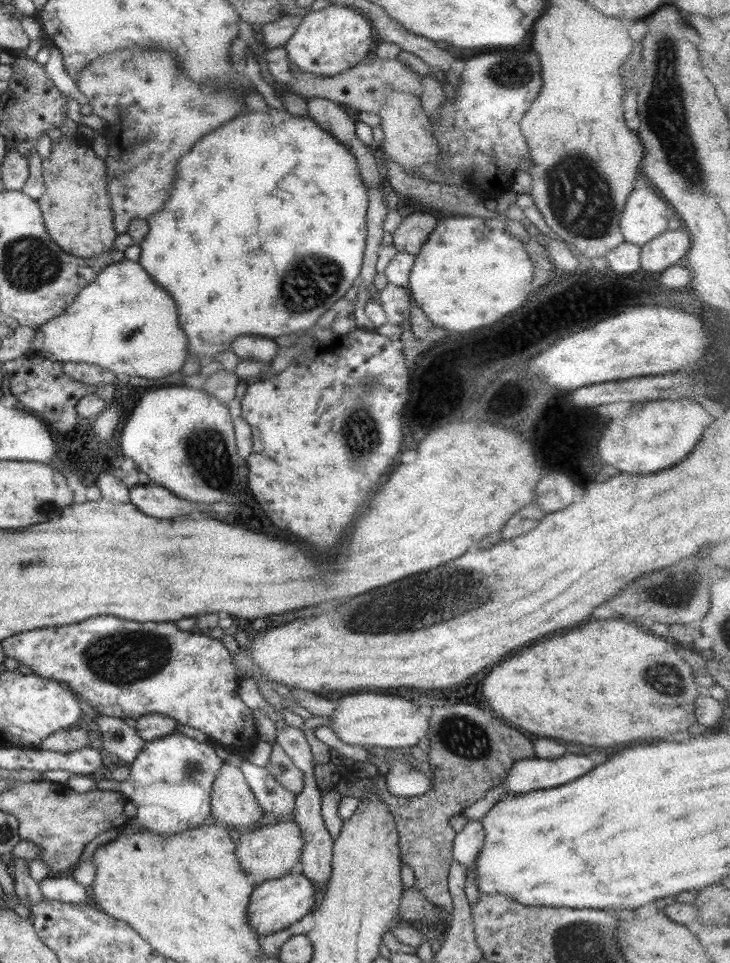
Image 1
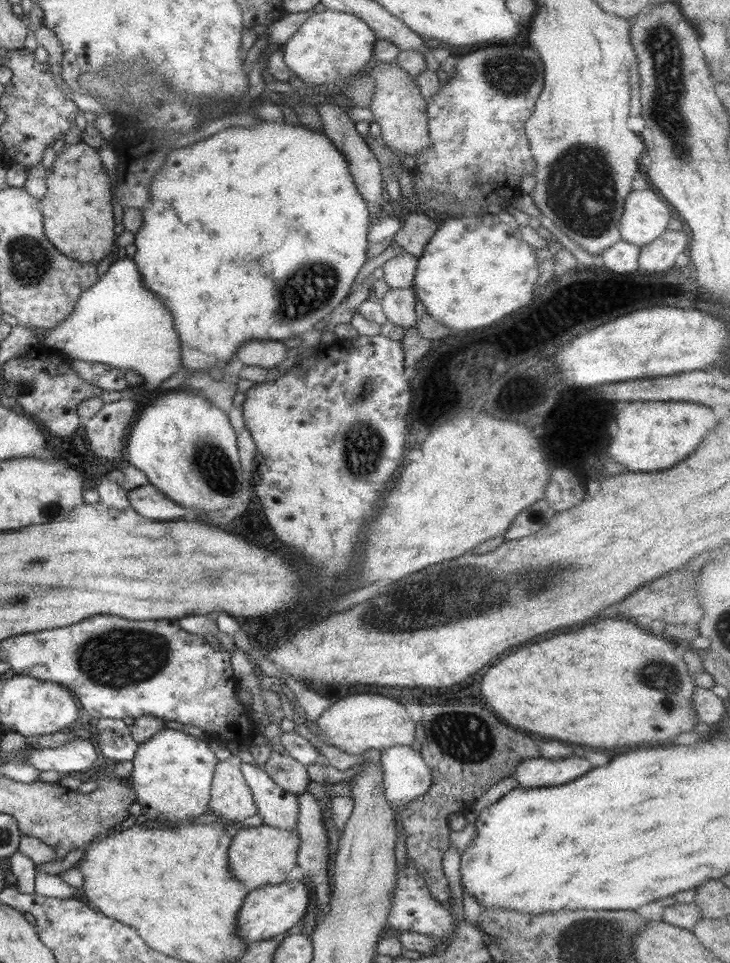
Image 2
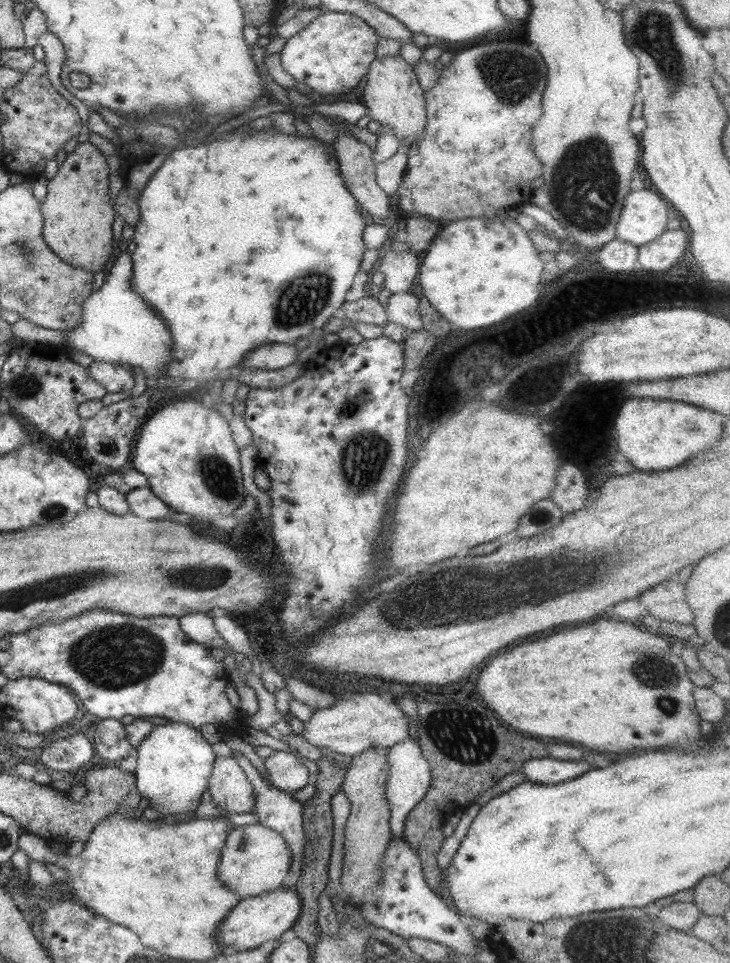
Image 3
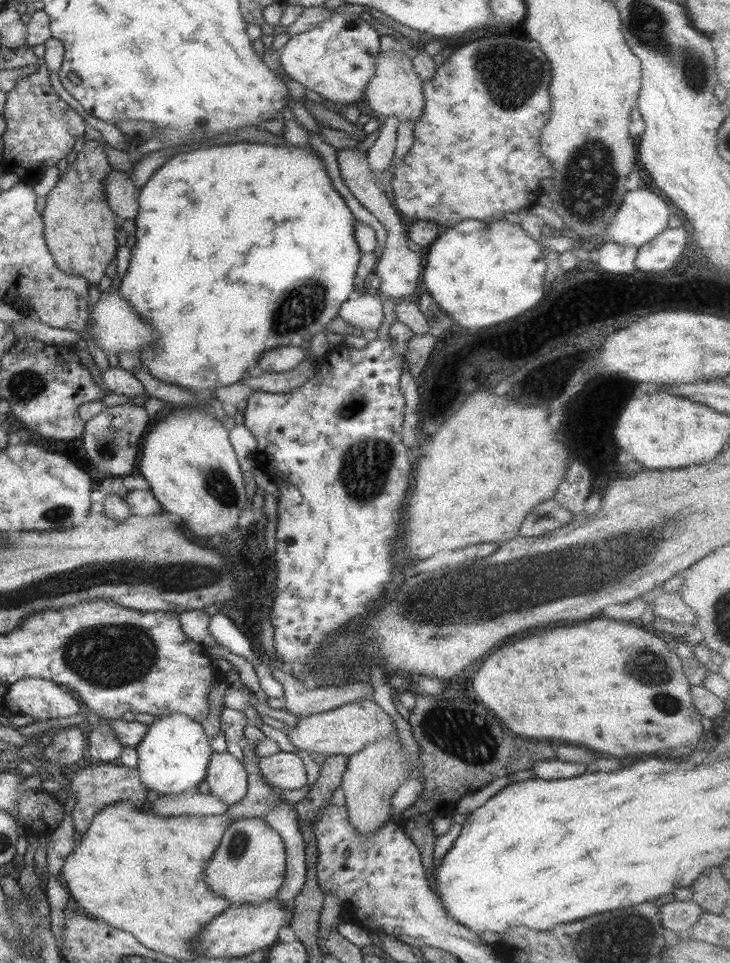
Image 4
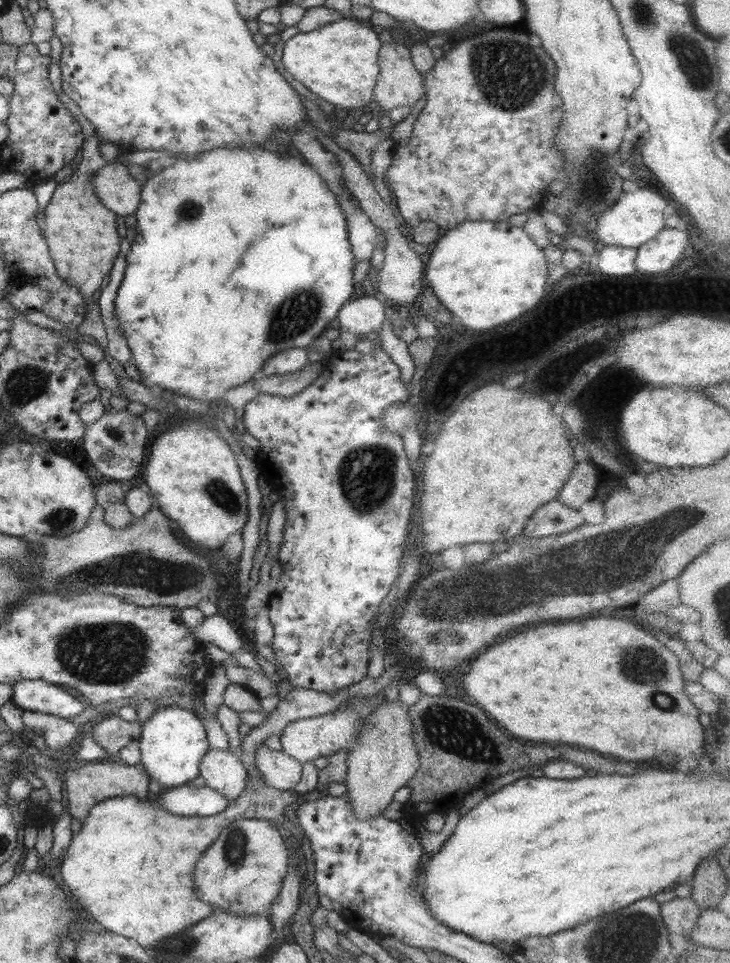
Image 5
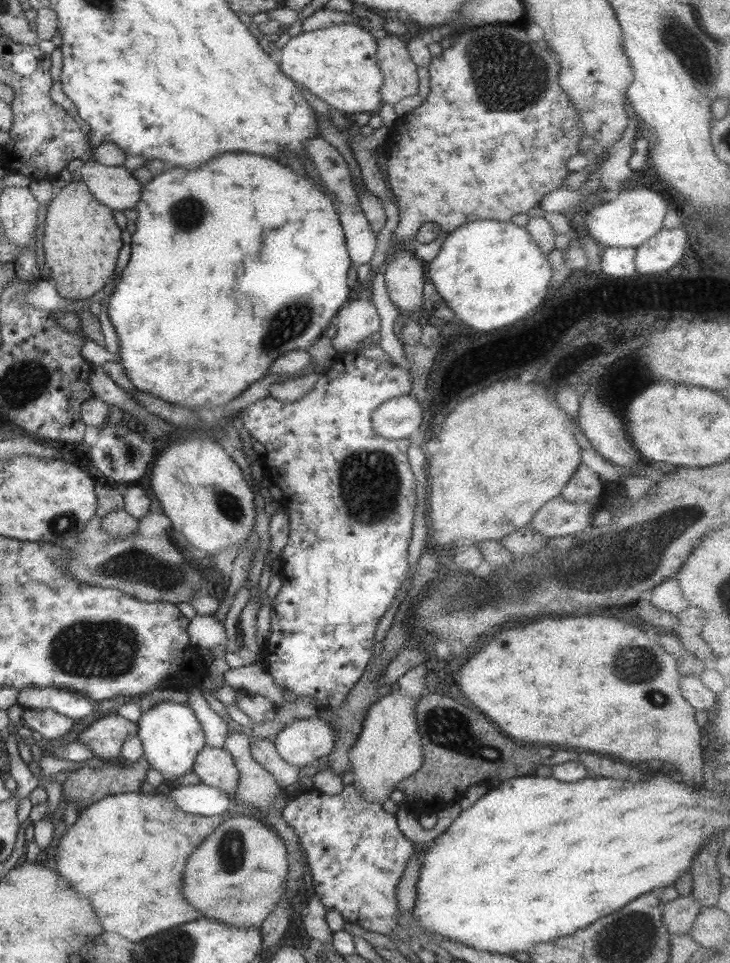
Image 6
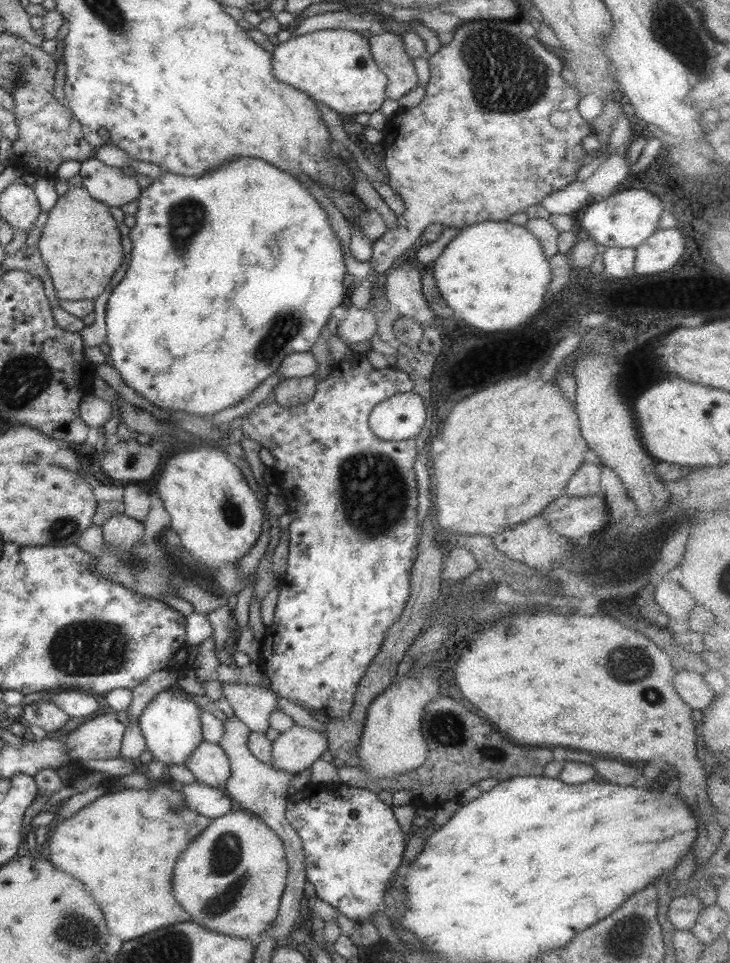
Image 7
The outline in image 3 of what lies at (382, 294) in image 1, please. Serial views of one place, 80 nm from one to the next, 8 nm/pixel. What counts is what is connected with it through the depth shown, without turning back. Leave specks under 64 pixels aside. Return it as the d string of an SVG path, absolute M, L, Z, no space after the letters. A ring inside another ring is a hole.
M414 291L391 294L385 309L387 321L404 326L410 332L424 328L418 312L418 293Z

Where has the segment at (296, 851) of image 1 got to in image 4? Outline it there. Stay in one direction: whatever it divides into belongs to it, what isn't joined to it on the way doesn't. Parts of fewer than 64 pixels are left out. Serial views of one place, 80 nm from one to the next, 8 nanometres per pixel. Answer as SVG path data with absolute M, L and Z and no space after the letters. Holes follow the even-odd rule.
M239 819L224 830L218 847L202 868L202 875L212 894L224 898L229 906L265 902L283 882L285 859L281 837L263 819Z

